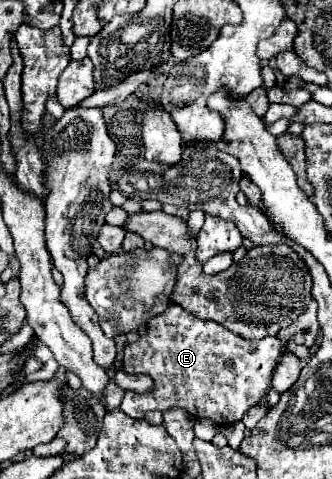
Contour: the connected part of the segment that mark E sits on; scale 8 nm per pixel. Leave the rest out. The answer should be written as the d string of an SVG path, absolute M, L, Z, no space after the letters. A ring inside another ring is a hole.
M170 304L162 314L150 318L148 330L144 336L140 336L138 342L126 344L124 348L124 372L146 374L152 378L154 386L146 394L126 392L120 410L130 418L144 418L146 414L144 406L150 406L150 410L160 410L160 412L170 408L184 408L190 416L212 420L218 426L234 424L242 420L246 410L258 404L262 394L272 386L270 382L280 354L282 354L282 344L276 336L266 336L262 340L246 340L216 322L200 320L190 312L186 312L184 308Z

